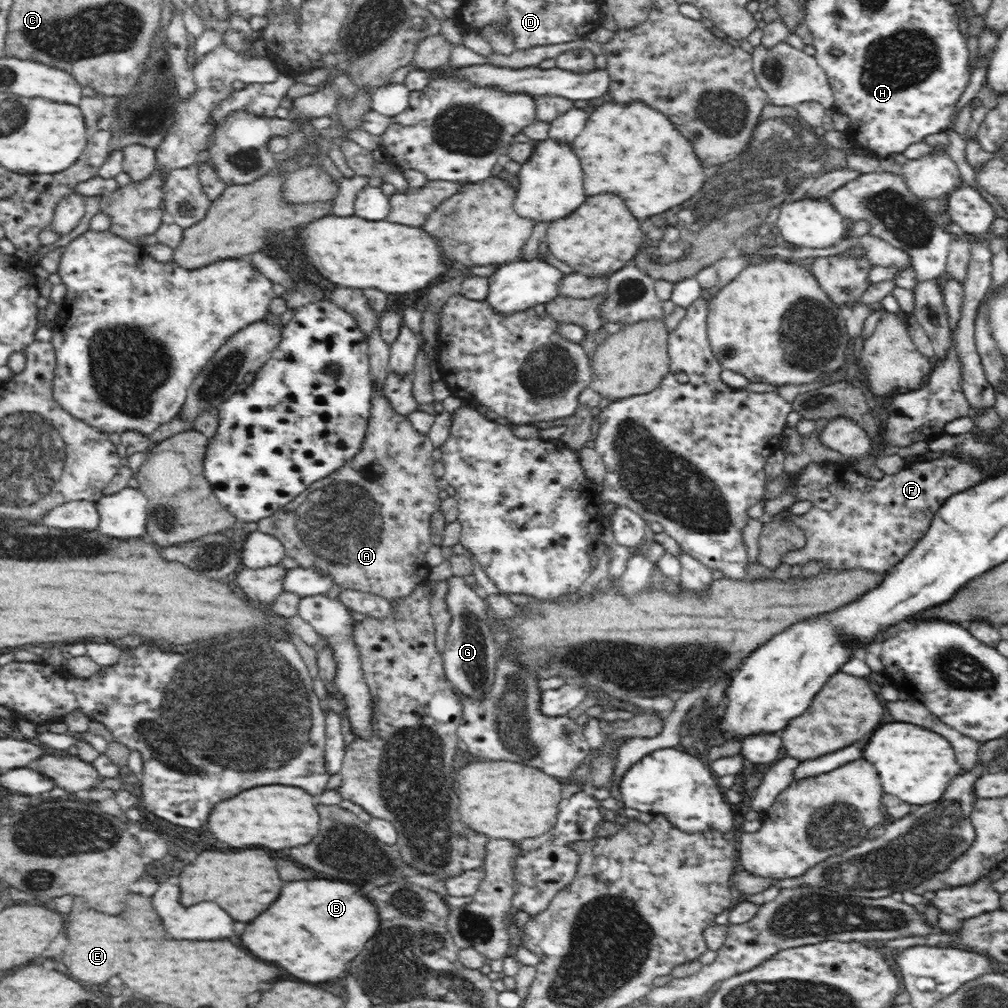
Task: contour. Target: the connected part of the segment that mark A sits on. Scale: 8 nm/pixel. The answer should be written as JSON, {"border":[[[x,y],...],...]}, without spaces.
{"border":[[[377,383],[373,384],[373,397],[371,400],[370,418],[368,418],[368,426],[365,440],[362,443],[362,448],[354,458],[345,463],[340,470],[335,471],[328,477],[314,482],[310,487],[307,487],[294,501],[285,504],[280,512],[275,512],[272,516],[264,518],[258,522],[258,530],[268,535],[275,536],[284,546],[288,558],[292,558],[302,568],[311,568],[318,572],[329,573],[333,579],[333,584],[350,588],[354,591],[362,593],[374,594],[375,596],[384,598],[390,602],[396,599],[407,598],[413,594],[415,587],[418,584],[428,582],[429,568],[426,564],[426,551],[430,548],[430,521],[434,512],[439,510],[441,499],[439,498],[439,489],[437,478],[433,475],[432,450],[435,446],[426,434],[420,434],[409,421],[406,415],[398,414],[396,410],[390,406],[389,399],[385,397]]]}

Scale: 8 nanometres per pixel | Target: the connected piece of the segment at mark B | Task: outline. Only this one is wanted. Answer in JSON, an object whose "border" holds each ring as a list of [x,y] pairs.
{"border":[[[324,878],[300,880],[284,884],[280,898],[246,926],[242,944],[260,960],[282,966],[296,978],[330,982],[344,974],[346,964],[362,952],[376,928],[378,910],[372,902],[366,902],[360,886]]]}

